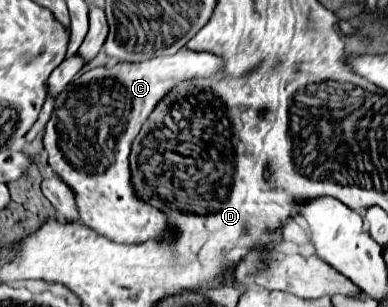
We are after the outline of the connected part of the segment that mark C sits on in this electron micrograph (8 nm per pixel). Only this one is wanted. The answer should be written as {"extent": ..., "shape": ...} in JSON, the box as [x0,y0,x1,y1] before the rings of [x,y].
{"extent":[43,50,221,244],"shape":[[[179,50],[173,56],[161,56],[145,62],[117,62],[115,66],[107,68],[93,68],[83,72],[79,78],[75,78],[65,92],[61,92],[55,100],[53,114],[49,118],[49,124],[45,126],[43,136],[43,148],[47,152],[47,164],[49,168],[75,192],[75,204],[79,210],[79,218],[85,226],[93,228],[95,232],[107,236],[113,242],[119,244],[139,244],[149,238],[161,240],[171,238],[167,216],[159,210],[153,210],[147,202],[139,200],[131,186],[131,172],[129,172],[129,152],[131,152],[131,140],[139,134],[143,122],[153,112],[157,102],[179,82],[193,76],[205,76],[205,78],[217,78],[221,76],[221,58],[209,52],[191,52],[191,50]]]}

